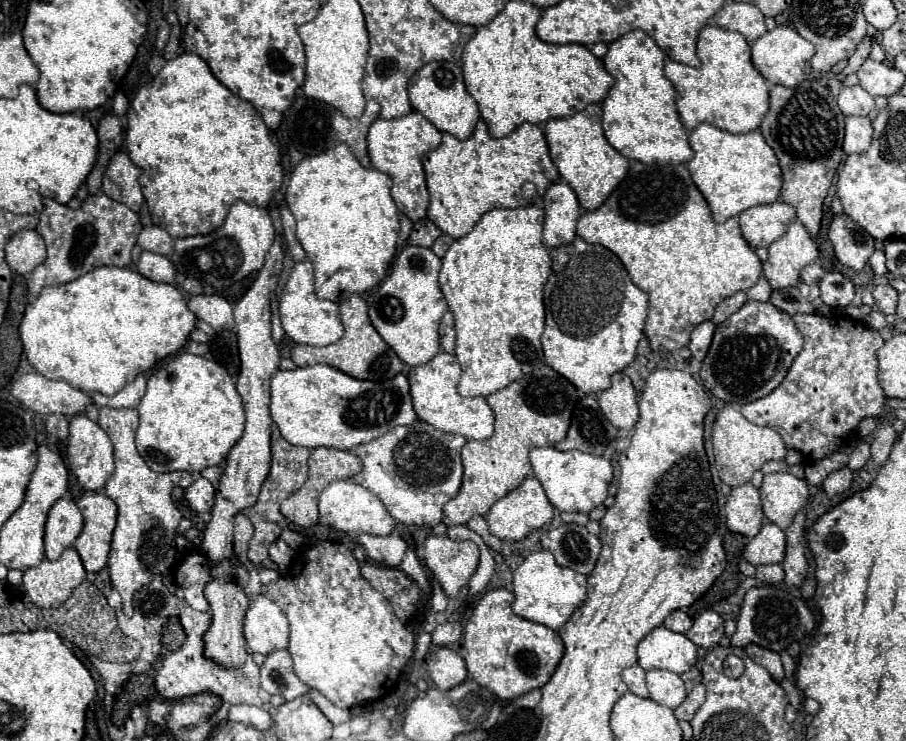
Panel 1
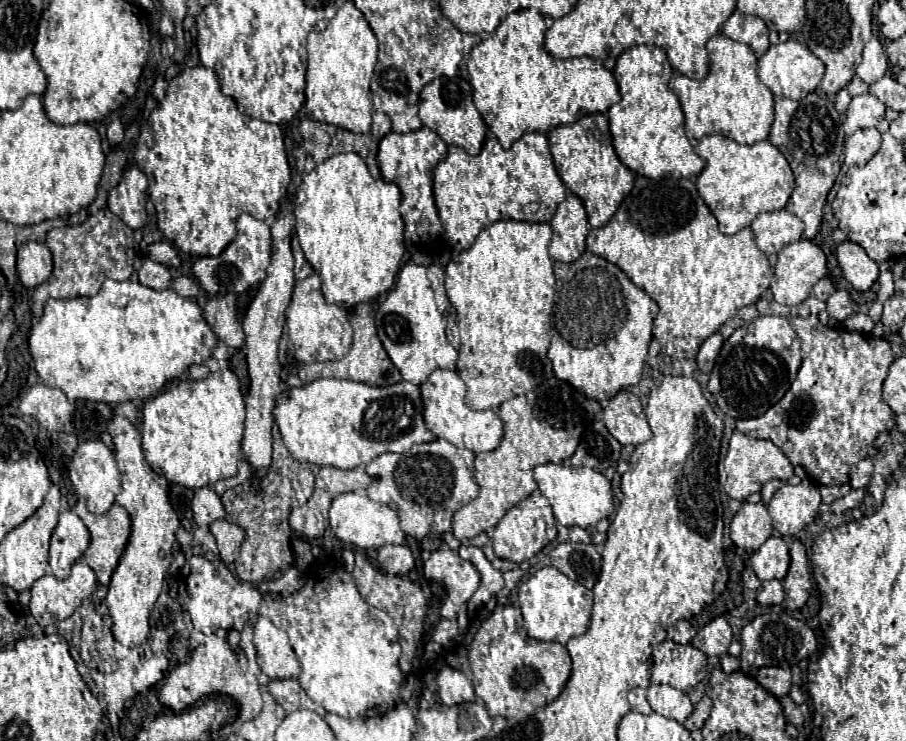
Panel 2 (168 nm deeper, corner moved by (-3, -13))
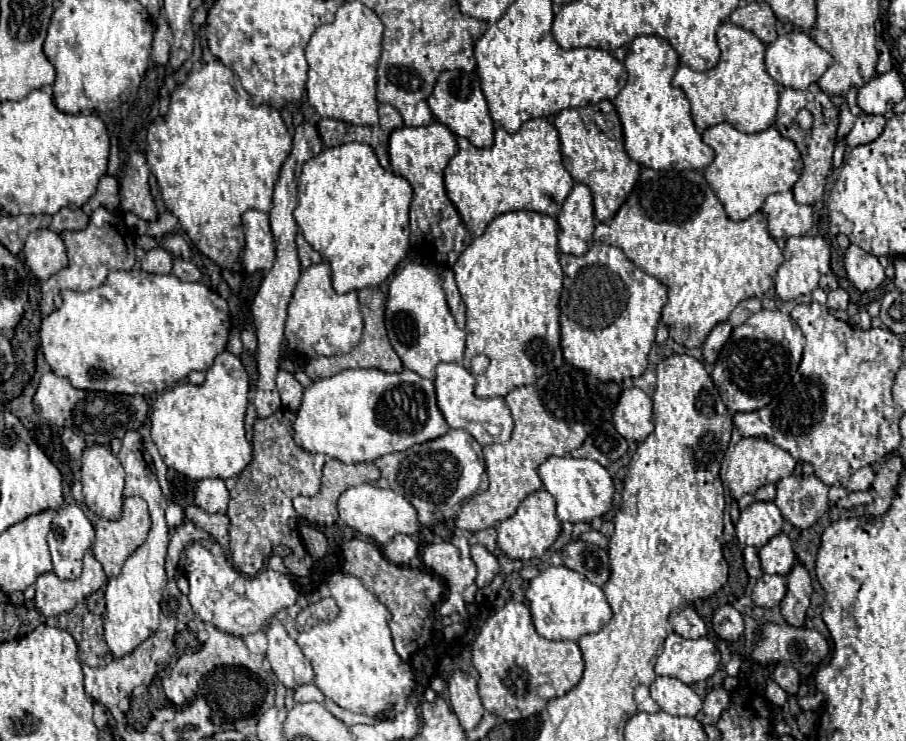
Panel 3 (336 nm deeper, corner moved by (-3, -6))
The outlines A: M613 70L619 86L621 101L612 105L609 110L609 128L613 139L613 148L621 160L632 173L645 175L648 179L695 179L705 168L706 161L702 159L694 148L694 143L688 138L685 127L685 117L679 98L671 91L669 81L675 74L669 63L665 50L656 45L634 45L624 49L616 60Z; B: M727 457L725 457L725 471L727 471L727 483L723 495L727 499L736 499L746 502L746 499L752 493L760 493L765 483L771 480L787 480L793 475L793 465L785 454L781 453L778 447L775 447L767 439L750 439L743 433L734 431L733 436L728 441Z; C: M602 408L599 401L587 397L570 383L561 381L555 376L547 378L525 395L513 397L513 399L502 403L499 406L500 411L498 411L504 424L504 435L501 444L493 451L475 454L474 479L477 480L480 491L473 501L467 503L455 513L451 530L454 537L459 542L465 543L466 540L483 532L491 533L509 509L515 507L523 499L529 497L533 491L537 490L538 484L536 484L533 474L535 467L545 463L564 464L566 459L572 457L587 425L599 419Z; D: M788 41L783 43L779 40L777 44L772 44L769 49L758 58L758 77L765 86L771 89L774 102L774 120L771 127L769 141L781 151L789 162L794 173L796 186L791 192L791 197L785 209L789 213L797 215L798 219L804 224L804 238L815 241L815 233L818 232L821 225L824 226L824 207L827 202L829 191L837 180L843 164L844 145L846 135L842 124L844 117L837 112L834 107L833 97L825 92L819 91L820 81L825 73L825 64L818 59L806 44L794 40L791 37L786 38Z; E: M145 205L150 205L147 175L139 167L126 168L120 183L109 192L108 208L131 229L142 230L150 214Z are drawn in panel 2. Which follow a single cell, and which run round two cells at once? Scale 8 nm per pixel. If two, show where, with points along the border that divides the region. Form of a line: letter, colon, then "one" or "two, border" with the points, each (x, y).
A: one
B: one
C: one
D: two, border (818, 89), (812, 90), (803, 98), (797, 100), (786, 97), (775, 99)
E: one

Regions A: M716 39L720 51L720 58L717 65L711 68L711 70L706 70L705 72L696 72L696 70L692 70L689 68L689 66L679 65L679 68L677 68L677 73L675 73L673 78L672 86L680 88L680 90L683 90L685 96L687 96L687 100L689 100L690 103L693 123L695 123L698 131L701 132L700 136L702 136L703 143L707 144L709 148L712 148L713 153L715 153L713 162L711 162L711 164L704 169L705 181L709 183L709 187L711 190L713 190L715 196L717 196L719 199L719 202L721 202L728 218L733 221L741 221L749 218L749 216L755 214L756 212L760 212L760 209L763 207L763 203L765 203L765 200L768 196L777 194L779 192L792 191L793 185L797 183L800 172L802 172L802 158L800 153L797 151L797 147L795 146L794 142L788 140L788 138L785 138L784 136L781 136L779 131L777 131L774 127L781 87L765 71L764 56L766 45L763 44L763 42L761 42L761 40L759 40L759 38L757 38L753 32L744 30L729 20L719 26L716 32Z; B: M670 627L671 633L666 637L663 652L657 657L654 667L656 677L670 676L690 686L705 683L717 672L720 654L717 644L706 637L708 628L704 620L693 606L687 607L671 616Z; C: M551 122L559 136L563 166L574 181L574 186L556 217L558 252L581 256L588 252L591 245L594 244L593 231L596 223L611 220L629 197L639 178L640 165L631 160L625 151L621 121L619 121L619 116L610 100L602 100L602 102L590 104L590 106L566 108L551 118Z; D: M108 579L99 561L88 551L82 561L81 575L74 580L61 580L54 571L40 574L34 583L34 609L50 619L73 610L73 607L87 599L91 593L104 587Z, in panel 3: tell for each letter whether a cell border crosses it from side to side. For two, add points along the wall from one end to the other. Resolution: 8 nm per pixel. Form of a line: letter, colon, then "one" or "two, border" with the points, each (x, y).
A: two, border (773, 126), (761, 131), (746, 132), (721, 121), (701, 132)
B: two, border (671, 632), (673, 631), (686, 638), (705, 636)
C: two, border (574, 183), (582, 183), (590, 192), (593, 214), (597, 221)
D: one

